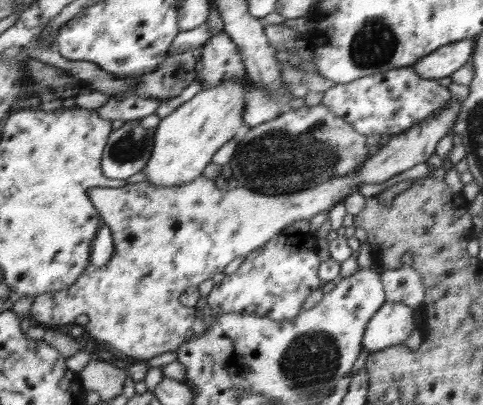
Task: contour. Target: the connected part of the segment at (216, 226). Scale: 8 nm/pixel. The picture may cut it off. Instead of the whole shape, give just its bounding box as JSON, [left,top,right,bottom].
[31,96,461,361]

